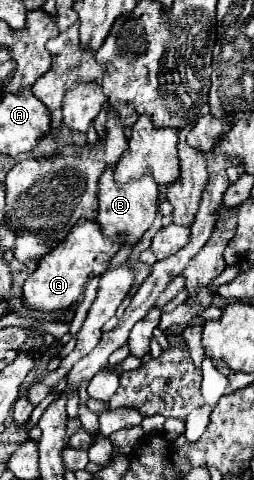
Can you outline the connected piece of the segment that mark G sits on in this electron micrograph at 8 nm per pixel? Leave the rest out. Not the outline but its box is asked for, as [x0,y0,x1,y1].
[23,219,121,311]

